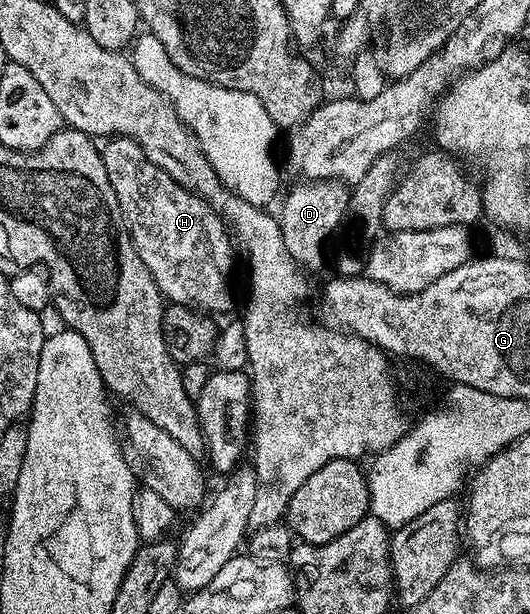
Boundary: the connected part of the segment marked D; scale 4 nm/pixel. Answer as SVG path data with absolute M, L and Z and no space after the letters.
M339 181L297 182L286 197L278 224L283 235L285 254L303 268L312 267L324 259L324 243L343 226L348 213L349 188Z

